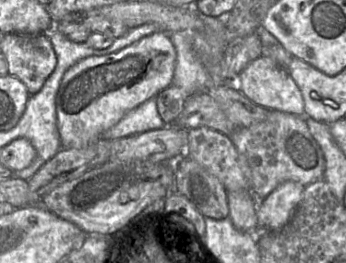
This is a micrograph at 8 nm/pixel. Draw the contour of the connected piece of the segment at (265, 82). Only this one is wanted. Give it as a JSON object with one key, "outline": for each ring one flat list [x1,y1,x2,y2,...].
{"outline":[[260,56,237,77,237,88,254,104,268,110,304,115,304,101,287,68]]}

